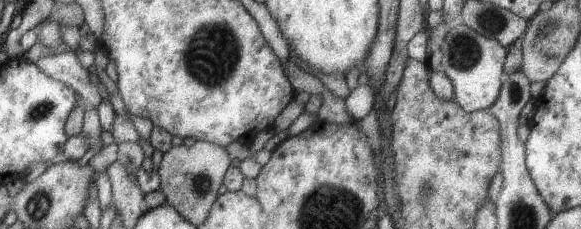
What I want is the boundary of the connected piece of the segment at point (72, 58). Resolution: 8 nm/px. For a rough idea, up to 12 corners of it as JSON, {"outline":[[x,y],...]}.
{"outline":[[73,51],[42,57],[35,64],[69,85],[89,107],[102,97]]}

